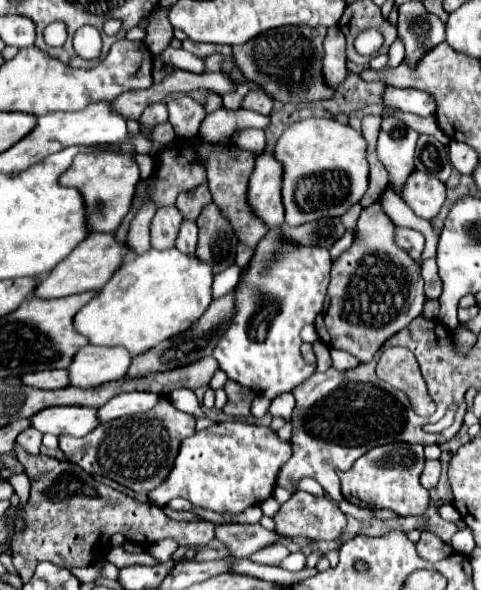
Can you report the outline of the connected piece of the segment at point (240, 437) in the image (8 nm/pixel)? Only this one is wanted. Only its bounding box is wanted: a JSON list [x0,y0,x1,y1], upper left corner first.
[148,421,292,515]

